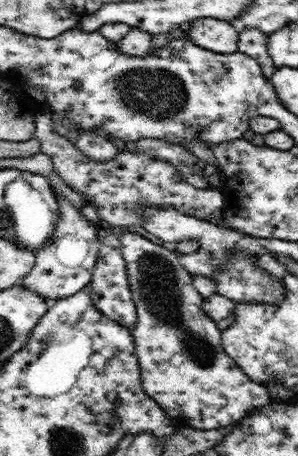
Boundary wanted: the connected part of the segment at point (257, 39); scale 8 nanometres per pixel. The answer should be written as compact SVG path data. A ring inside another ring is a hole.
M245 27L238 33L237 50L251 56L262 69L264 78L271 80L276 70L276 65L266 48L269 36L256 27Z

